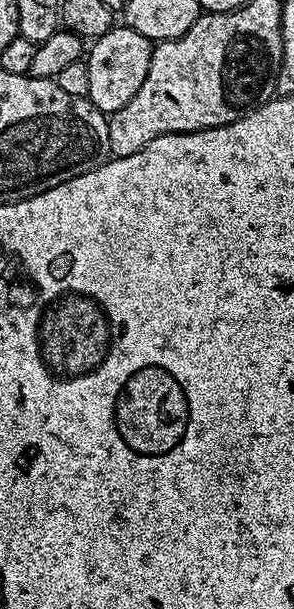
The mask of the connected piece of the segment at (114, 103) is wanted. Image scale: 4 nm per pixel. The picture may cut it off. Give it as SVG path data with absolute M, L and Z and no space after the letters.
M126 25L112 26L100 39L94 40L86 52L85 62L89 69L89 93L86 98L104 113L129 105L129 101L133 101L133 93L137 93L145 81L145 73L149 73L152 50L152 40L133 28Z

